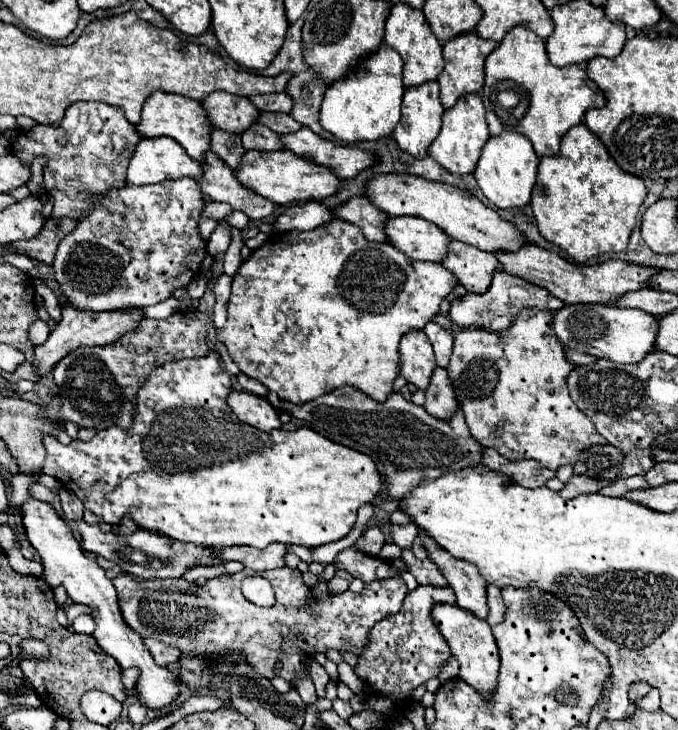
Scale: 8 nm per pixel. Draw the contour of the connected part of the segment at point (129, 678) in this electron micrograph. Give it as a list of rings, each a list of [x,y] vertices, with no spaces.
[[[128,668],[128,670],[122,670],[122,684],[126,688],[126,694],[130,696],[130,690],[134,688],[138,680],[138,668]]]

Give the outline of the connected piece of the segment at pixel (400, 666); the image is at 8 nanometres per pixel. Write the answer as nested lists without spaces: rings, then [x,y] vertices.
[[[418,586],[414,592],[408,592],[402,610],[394,616],[386,616],[370,630],[368,646],[358,658],[358,666],[354,668],[356,674],[368,684],[374,694],[384,694],[394,704],[398,704],[398,707],[394,707],[397,710],[395,712],[406,710],[408,704],[412,704],[412,700],[408,698],[410,692],[426,680],[436,678],[440,674],[440,668],[452,656],[446,640],[442,638],[432,620],[432,608],[442,602],[452,606],[456,604],[456,596],[450,586]]]

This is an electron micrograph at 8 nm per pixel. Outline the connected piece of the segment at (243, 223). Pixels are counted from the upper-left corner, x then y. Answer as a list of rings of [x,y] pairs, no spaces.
[[[232,212],[228,218],[226,218],[226,222],[232,226],[232,228],[238,228],[238,230],[244,230],[246,226],[248,226],[248,216],[244,214],[244,212]]]

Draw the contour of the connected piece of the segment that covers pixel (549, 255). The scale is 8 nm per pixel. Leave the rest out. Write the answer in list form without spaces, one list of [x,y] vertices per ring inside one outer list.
[[[524,244],[518,252],[496,252],[496,258],[504,266],[508,274],[530,280],[536,286],[546,288],[552,296],[560,298],[566,304],[608,304],[616,302],[620,296],[634,292],[638,288],[650,286],[652,276],[660,272],[660,268],[644,268],[642,264],[626,264],[624,260],[606,260],[594,266],[582,266],[564,260],[556,252],[548,252],[534,244]]]

